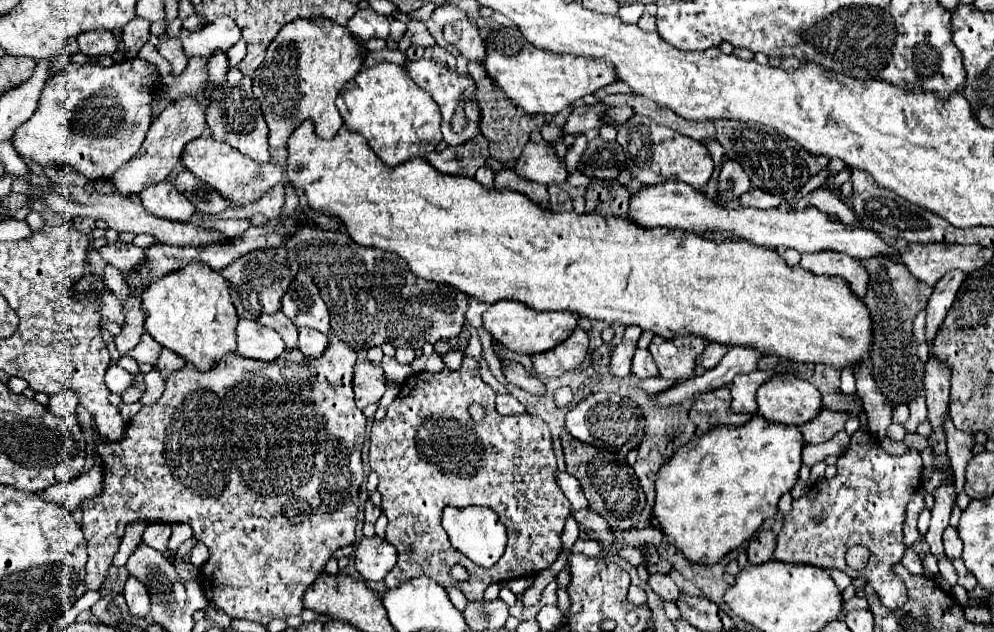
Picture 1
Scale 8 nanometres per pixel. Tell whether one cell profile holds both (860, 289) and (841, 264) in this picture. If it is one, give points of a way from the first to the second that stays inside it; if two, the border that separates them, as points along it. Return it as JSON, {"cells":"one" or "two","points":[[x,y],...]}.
{"cells":"one","points":[[849,276]]}

